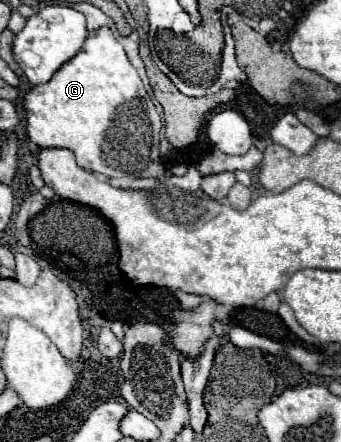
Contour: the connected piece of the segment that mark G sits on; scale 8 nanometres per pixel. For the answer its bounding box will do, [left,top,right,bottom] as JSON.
[24,27,202,191]

